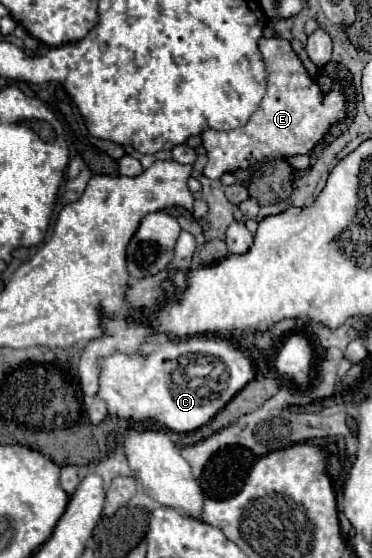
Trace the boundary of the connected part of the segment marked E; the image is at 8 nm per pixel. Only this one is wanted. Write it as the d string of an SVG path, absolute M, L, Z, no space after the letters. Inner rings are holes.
M261 38L257 42L265 70L267 70L267 90L261 100L259 110L249 118L245 126L235 130L201 132L203 146L207 150L209 162L205 166L207 178L219 178L225 172L235 172L237 168L253 168L267 158L287 158L293 154L309 154L313 146L325 136L331 124L345 118L345 96L337 84L333 84L327 96L321 94L315 80L305 72L305 66L291 50L291 44L283 38Z

